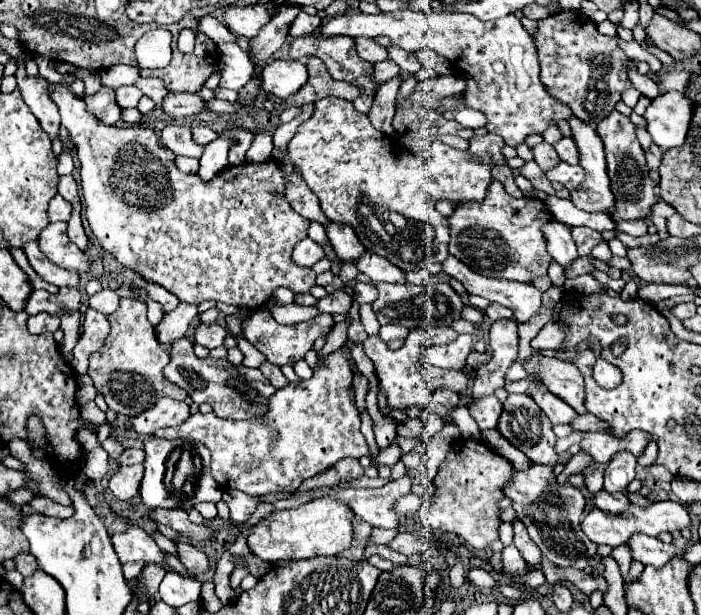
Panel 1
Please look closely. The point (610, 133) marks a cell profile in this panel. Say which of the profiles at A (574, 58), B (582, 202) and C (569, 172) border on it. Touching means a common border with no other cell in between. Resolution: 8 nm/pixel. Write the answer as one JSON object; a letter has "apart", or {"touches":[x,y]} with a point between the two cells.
{"A":{"touches":[604,119]},"B":{"touches":[607,169]},"C":"apart"}

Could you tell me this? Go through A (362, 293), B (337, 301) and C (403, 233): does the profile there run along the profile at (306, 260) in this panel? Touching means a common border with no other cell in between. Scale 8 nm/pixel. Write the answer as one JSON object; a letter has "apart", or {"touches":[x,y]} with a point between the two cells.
{"A":"apart","B":"apart","C":"apart"}

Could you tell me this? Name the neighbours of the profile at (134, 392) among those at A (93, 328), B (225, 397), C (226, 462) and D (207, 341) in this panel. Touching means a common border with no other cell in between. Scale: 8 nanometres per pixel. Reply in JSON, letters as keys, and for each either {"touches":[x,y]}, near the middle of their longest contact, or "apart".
{"A":{"touches":[102,345]},"B":{"touches":[170,379]},"C":"apart","D":"apart"}

